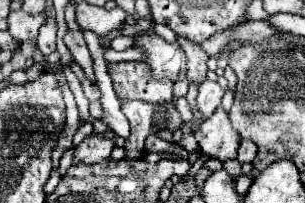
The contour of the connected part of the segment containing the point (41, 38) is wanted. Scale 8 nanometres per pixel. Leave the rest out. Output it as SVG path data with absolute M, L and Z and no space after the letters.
M52 16L46 18L46 24L42 24L38 34L38 48L44 56L56 50L56 20Z

